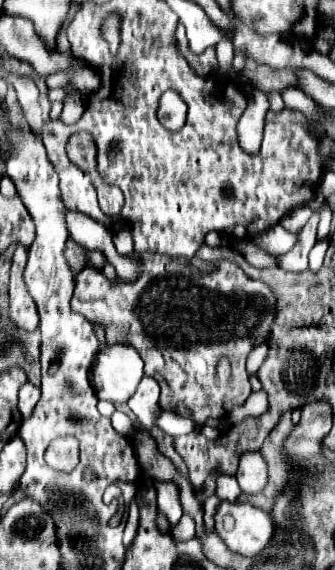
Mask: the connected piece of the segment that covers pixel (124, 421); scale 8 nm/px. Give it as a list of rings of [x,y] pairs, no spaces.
[[[115,412],[111,416],[111,426],[121,434],[129,434],[131,432],[131,418],[127,414],[123,414],[123,412]]]

